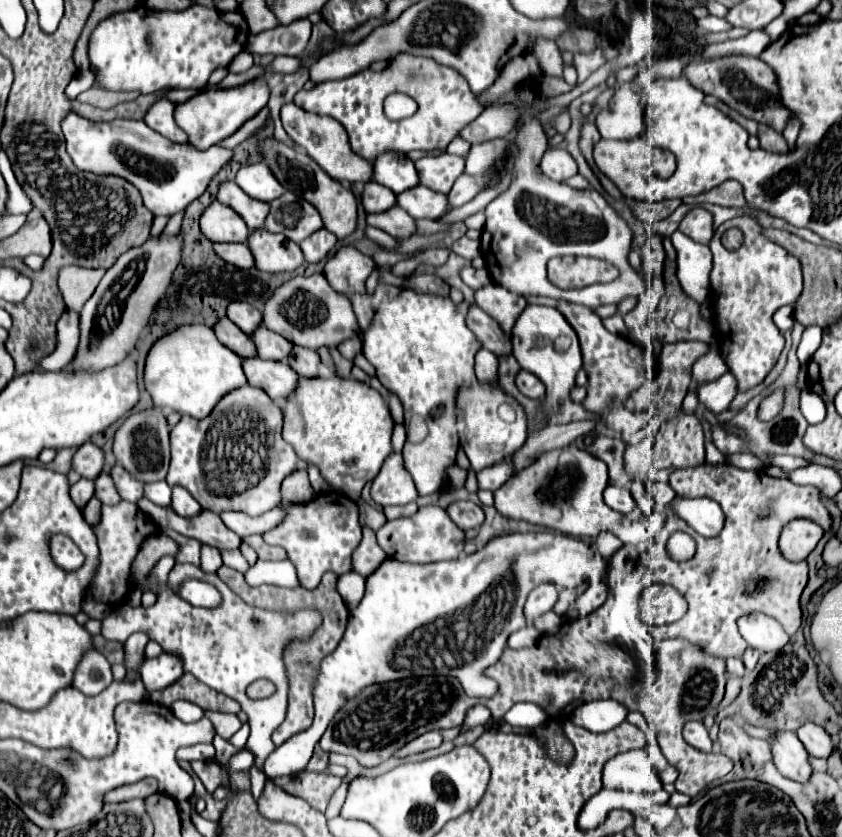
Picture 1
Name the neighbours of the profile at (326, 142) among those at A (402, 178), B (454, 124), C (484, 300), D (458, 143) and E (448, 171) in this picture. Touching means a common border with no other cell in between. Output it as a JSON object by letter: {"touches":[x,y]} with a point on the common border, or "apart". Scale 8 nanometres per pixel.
{"A":{"touches":[371,169]},"B":{"touches":[339,123]},"C":"apart","D":"apart","E":"apart"}

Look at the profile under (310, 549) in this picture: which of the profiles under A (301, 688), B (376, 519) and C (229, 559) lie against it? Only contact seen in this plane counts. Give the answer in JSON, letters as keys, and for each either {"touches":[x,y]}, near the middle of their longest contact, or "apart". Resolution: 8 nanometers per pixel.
{"A":{"touches":[320,580]},"B":{"touches":[358,514]},"C":"apart"}

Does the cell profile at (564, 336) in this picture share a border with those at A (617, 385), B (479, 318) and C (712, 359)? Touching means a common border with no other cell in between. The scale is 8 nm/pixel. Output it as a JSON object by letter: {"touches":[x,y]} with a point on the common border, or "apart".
{"A":{"touches":[569,325]},"B":{"touches":[511,345]},"C":"apart"}

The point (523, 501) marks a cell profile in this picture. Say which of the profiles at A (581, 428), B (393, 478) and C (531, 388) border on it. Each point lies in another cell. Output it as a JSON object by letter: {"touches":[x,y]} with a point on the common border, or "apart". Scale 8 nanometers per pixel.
{"A":{"touches":[536,459]},"B":"apart","C":"apart"}

